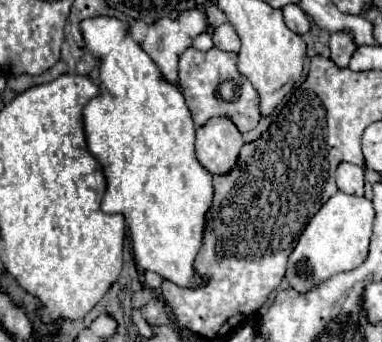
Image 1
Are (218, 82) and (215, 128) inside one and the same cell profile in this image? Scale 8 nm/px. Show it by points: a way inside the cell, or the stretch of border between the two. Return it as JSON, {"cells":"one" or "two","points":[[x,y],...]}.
{"cells":"two","points":[[197,127],[203,127],[211,118],[230,118],[230,121],[234,122],[238,131],[243,134],[245,142]]}

